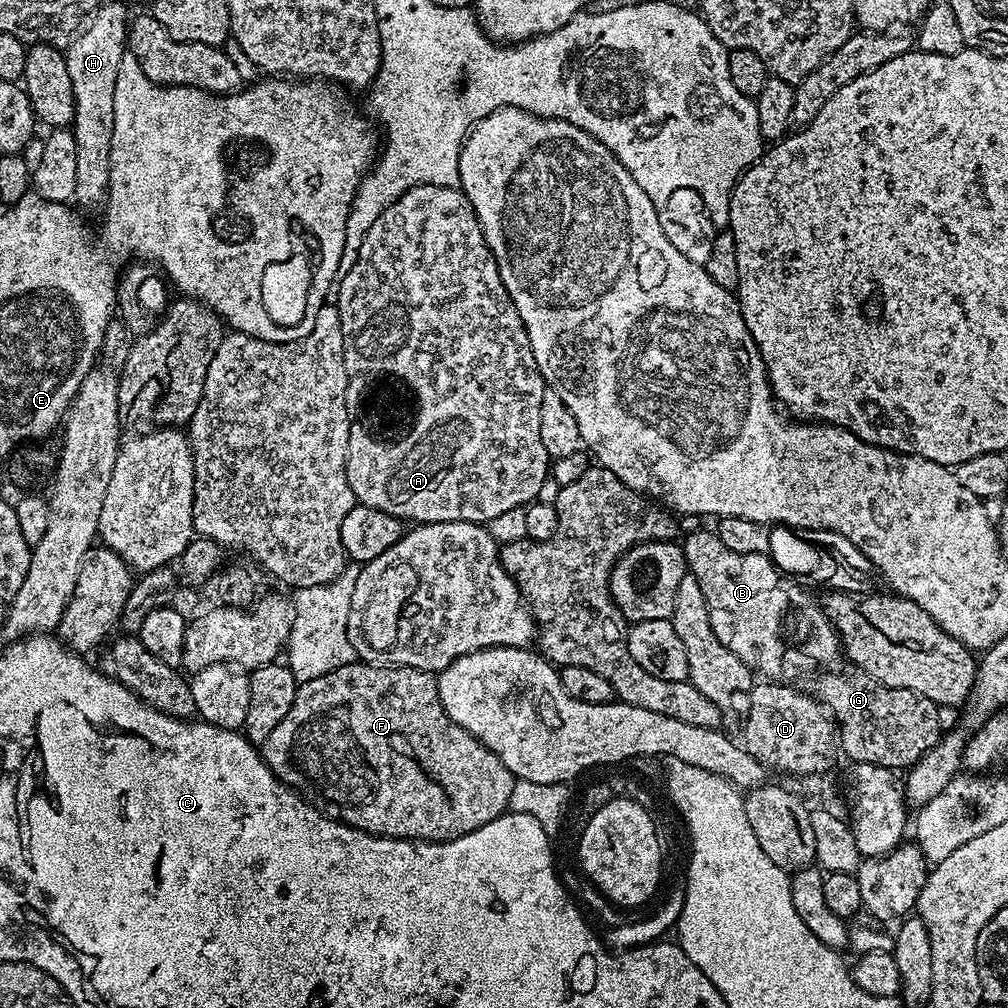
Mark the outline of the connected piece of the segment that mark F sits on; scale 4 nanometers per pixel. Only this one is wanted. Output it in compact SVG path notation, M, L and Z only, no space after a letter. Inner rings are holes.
M353 662L350 664L343 664L341 668L337 668L336 671L331 672L328 676L323 676L322 678L314 678L313 680L301 683L296 690L296 697L294 698L294 707L298 708L300 712L306 712L306 718L312 714L312 712L316 712L316 710L322 710L320 714L318 714L318 718L316 718L316 729L324 730L329 726L333 726L336 728L339 735L346 736L348 740L352 740L352 744L356 744L356 752L360 752L360 760L364 760L364 764L356 764L356 768L368 768L368 772L372 772L372 786L376 788L376 796L378 796L378 792L384 788L384 790L388 790L390 786L392 788L402 788L404 790L404 796L406 796L406 792L408 792L408 796L424 796L424 784L446 784L446 796L438 796L438 802L442 802L442 806L440 806L440 810L442 810L442 820L440 820L440 810L438 810L438 818L436 818L436 812L432 812L430 810L430 814L434 814L434 818L428 822L428 810L412 810L412 812L408 812L406 808L402 808L400 804L396 806L396 804L392 804L390 800L382 800L382 798L378 798L380 802L372 801L370 806L362 806L362 810L356 810L356 812L350 812L350 814L346 814L346 816L342 817L340 820L340 790L344 790L344 784L352 784L352 780L348 780L348 772L344 772L344 764L304 764L304 742L302 740L295 740L294 745L291 748L290 760L294 765L295 771L300 774L300 784L305 788L306 791L312 792L312 797L310 797L311 803L313 805L319 806L324 815L334 819L339 820L341 824L350 824L354 828L363 828L367 830L367 828L372 825L372 823L378 824L380 822L380 810L382 810L382 824L384 824L384 828L382 828L382 836L389 836L391 840L415 840L417 842L439 842L442 840L452 840L455 836L471 836L474 830L478 830L483 824L488 824L492 820L497 820L500 816L503 816L506 809L509 807L510 801L513 799L513 785L514 785L514 777L511 772L509 772L507 766L495 756L488 747L486 747L483 742L478 739L476 736L471 736L465 728L462 726L458 726L455 724L451 718L449 718L446 710L442 706L442 702L440 701L440 695L438 694L438 686L436 685L437 677L430 672L423 672L422 670L418 670L417 668L398 668L395 666L381 666L378 664L370 664L367 662Z

